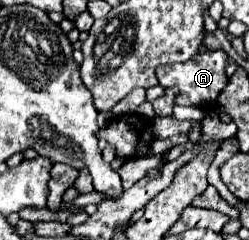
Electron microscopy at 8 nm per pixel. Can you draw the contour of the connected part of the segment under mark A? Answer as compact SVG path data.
M203 51L193 55L193 59L183 61L183 63L173 63L173 65L161 65L157 67L157 81L161 87L177 87L179 95L175 97L175 105L195 105L195 107L211 107L217 95L225 89L227 85L227 75L225 75L225 63L227 63L227 53L225 51Z

